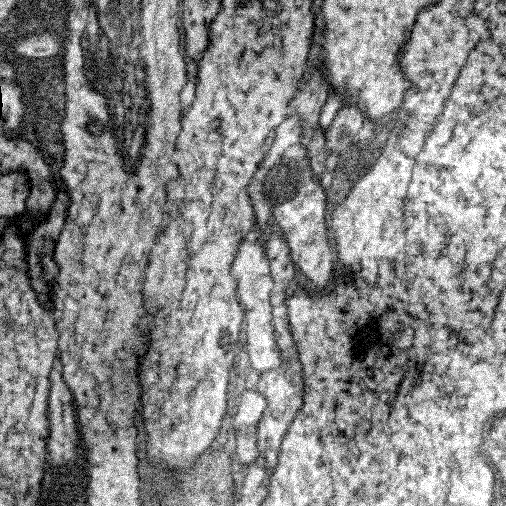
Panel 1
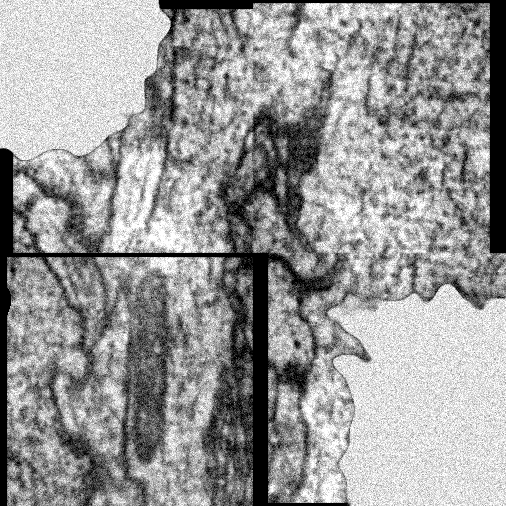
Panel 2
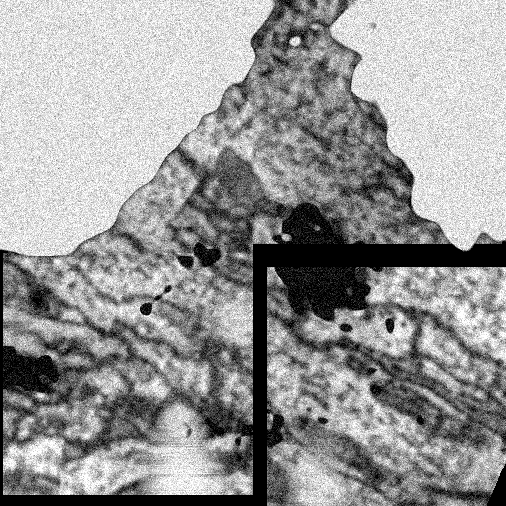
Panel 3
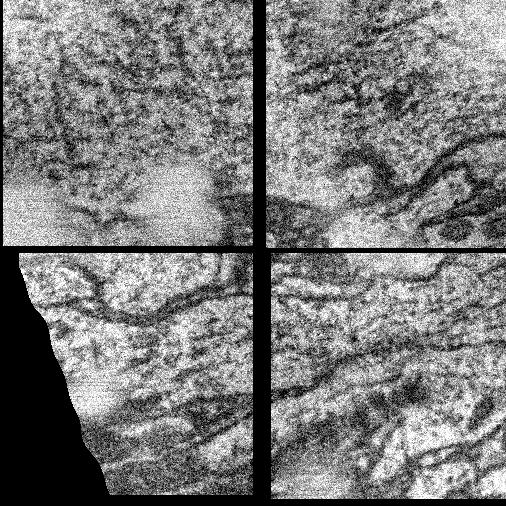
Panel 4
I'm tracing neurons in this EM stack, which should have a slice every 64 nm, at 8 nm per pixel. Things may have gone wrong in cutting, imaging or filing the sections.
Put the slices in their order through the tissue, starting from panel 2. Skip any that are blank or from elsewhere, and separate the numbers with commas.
2, 3, 4, 1

